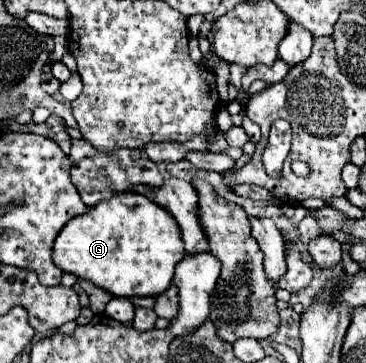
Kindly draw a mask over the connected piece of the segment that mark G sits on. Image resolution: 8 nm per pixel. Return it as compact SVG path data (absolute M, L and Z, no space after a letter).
M122 193L114 195L96 207L88 209L84 215L78 215L74 221L68 221L66 227L58 233L52 247L52 261L64 273L72 273L78 279L88 279L94 285L116 297L154 297L166 291L174 277L174 267L184 257L184 243L178 235L178 225L170 221L170 213L152 203L140 193Z

